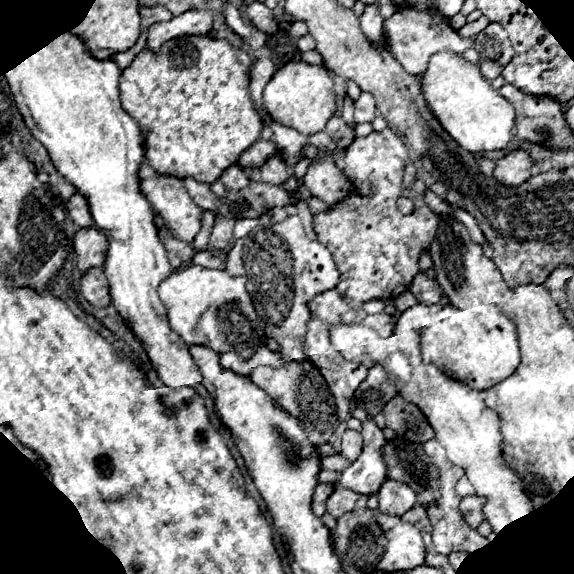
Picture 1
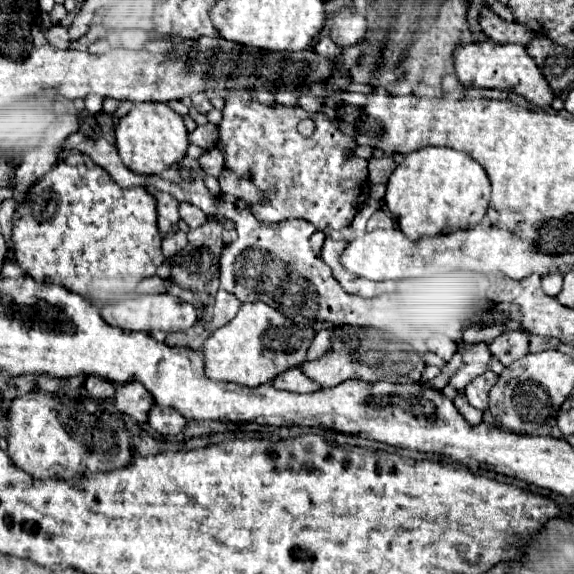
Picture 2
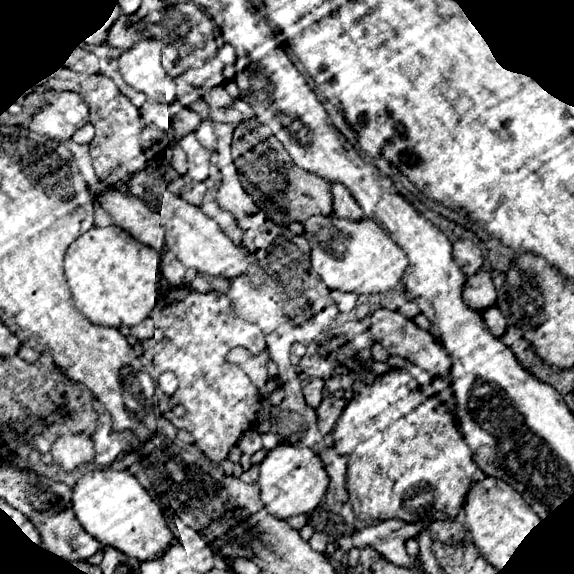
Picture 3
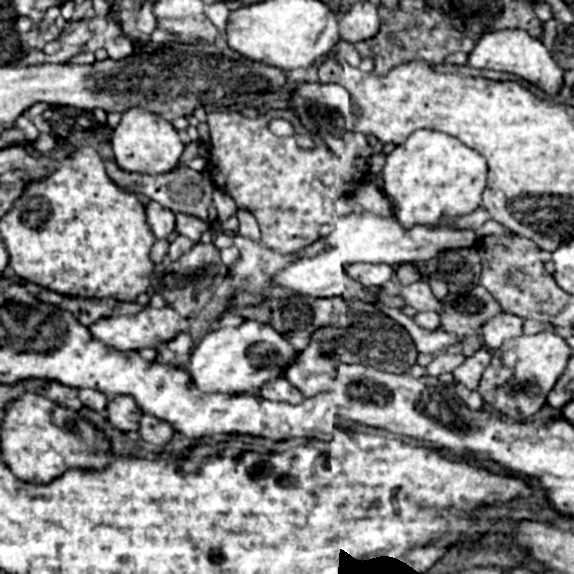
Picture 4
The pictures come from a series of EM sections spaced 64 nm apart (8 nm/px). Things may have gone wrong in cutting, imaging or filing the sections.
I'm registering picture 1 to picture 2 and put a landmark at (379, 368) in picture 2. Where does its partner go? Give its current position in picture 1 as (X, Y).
(296, 405)

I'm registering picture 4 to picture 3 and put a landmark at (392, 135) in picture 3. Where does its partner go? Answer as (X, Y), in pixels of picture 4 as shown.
(295, 475)

